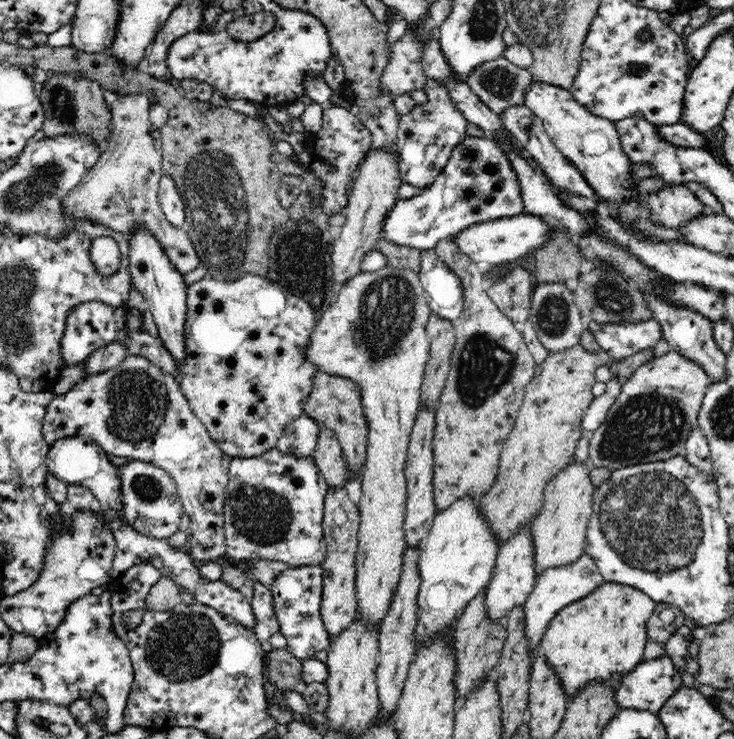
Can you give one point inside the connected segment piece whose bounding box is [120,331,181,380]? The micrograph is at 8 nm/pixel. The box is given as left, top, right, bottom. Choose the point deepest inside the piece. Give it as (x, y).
(140, 344)

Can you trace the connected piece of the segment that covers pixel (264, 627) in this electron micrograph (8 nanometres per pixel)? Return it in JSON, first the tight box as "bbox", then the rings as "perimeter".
{"bbox":[250,581,280,654],"perimeter":[[[254,581],[255,591],[250,599],[253,614],[252,633],[261,642],[264,654],[273,648],[270,636],[279,630],[280,625],[273,607],[271,587],[263,587],[260,582]]]}

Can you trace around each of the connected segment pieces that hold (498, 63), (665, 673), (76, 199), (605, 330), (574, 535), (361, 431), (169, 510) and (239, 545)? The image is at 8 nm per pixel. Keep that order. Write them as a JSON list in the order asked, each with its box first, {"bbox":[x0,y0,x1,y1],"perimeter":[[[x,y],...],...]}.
[{"bbox":[467,58,530,115],"perimeter":[[[505,58],[480,64],[474,72],[470,72],[467,80],[472,92],[497,115],[508,106],[522,107],[530,82],[529,69],[524,70]]]},{"bbox":[615,653,682,713],"perimeter":[[[667,653],[643,661],[620,681],[615,700],[618,707],[647,709],[658,713],[663,704],[682,687],[681,674]]]},{"bbox":[59,94,200,274],"perimeter":[[[123,94],[110,106],[112,130],[110,140],[102,149],[96,164],[86,172],[82,180],[59,205],[59,216],[63,220],[84,218],[127,234],[138,225],[146,225],[163,245],[171,263],[182,274],[198,268],[200,259],[196,254],[189,234],[182,227],[174,227],[164,216],[159,205],[159,180],[163,174],[162,139],[159,129],[149,119],[151,104],[146,97],[138,94]]]},{"bbox":[586,319,663,365],"perimeter":[[[654,319],[638,323],[604,325],[586,320],[586,328],[593,333],[598,345],[614,361],[614,365],[623,358],[653,349],[663,338],[661,326]]]},{"bbox":[530,464,595,577],"perimeter":[[[570,464],[562,468],[545,486],[544,504],[535,518],[530,522],[535,541],[535,571],[539,577],[544,569],[576,561],[586,551],[587,526],[593,513],[595,486],[590,482],[590,470],[586,464]]]},{"bbox":[303,373,369,469],"perimeter":[[[317,373],[315,387],[311,388],[311,394],[303,404],[303,414],[312,417],[322,427],[335,432],[348,465],[355,469],[360,464],[365,464],[369,426],[363,411],[360,388],[356,382],[335,374]]]},{"bbox":[120,459,183,538],"perimeter":[[[132,459],[120,465],[122,477],[122,511],[124,520],[137,532],[152,538],[171,538],[178,530],[183,504],[180,502],[174,479],[168,472],[152,463]]]},{"bbox":[223,447,329,567],"perimeter":[[[275,447],[254,458],[232,457],[229,461],[229,476],[223,504],[226,561],[238,564],[271,560],[289,567],[307,567],[320,565],[326,560],[327,541],[322,524],[329,486],[314,463],[313,455],[296,458],[294,455],[282,455]]]}]

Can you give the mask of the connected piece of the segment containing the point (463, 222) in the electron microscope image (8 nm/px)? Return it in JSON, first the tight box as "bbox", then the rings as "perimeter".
{"bbox":[381,136,525,251],"perimeter":[[[466,136],[462,144],[459,144],[457,148],[452,148],[452,154],[450,154],[444,170],[436,176],[436,180],[433,180],[428,188],[422,189],[418,196],[411,199],[397,199],[384,218],[381,232],[383,237],[392,244],[408,246],[421,251],[434,249],[442,239],[457,235],[470,225],[504,219],[520,215],[522,212],[525,210],[521,183],[511,167],[507,154],[486,136]]]}

